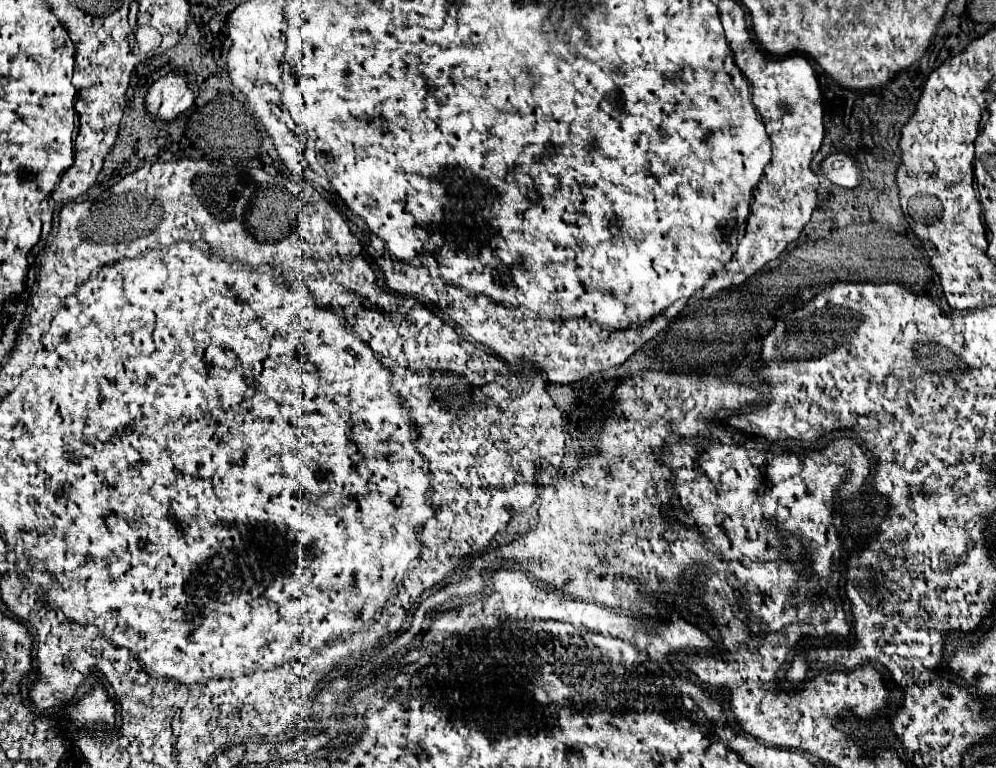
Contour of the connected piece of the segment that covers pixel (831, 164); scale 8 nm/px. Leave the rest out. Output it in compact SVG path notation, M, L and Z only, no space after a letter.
M832 153L822 161L822 169L834 185L852 189L860 185L860 167L846 153Z

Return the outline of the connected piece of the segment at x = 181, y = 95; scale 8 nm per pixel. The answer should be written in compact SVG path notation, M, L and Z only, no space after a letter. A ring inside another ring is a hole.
M170 71L166 77L158 79L150 87L146 95L146 109L160 121L170 121L188 107L192 107L194 99L196 91L188 85L186 73Z

